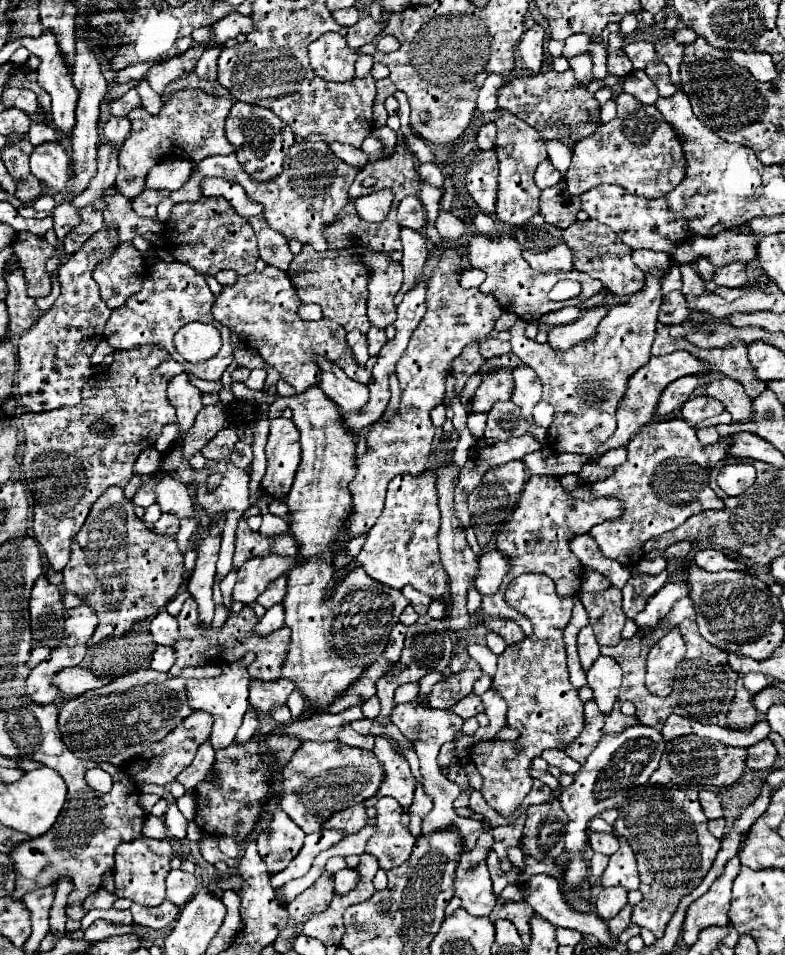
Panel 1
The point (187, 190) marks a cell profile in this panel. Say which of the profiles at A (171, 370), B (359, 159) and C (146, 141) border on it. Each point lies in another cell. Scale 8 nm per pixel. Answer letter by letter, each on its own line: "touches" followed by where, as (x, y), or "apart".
A: apart
B: touches (341, 158)
C: touches (215, 154)

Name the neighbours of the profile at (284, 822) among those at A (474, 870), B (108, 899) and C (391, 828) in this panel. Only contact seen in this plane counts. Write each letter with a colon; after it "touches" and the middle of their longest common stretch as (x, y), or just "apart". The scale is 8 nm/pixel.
A: apart
B: apart
C: apart

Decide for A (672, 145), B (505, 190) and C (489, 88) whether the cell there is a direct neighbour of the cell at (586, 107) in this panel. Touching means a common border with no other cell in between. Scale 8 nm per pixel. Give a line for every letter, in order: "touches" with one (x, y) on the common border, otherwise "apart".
A: touches (586, 136)
B: touches (527, 123)
C: touches (496, 93)

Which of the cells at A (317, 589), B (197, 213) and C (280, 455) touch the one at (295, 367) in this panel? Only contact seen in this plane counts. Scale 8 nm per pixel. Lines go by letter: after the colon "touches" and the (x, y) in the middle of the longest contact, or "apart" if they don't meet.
A: touches (306, 389)
B: touches (246, 274)
C: apart

